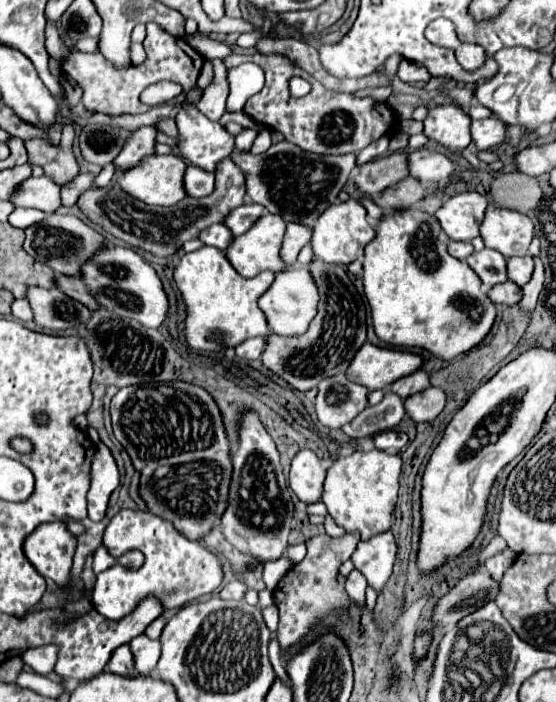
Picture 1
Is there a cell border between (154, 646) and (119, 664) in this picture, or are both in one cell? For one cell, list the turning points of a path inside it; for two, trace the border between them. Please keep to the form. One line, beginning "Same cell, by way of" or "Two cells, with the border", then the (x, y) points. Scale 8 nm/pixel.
Two cells, with the border (128, 644), (133, 655), (133, 660), (138, 675)

